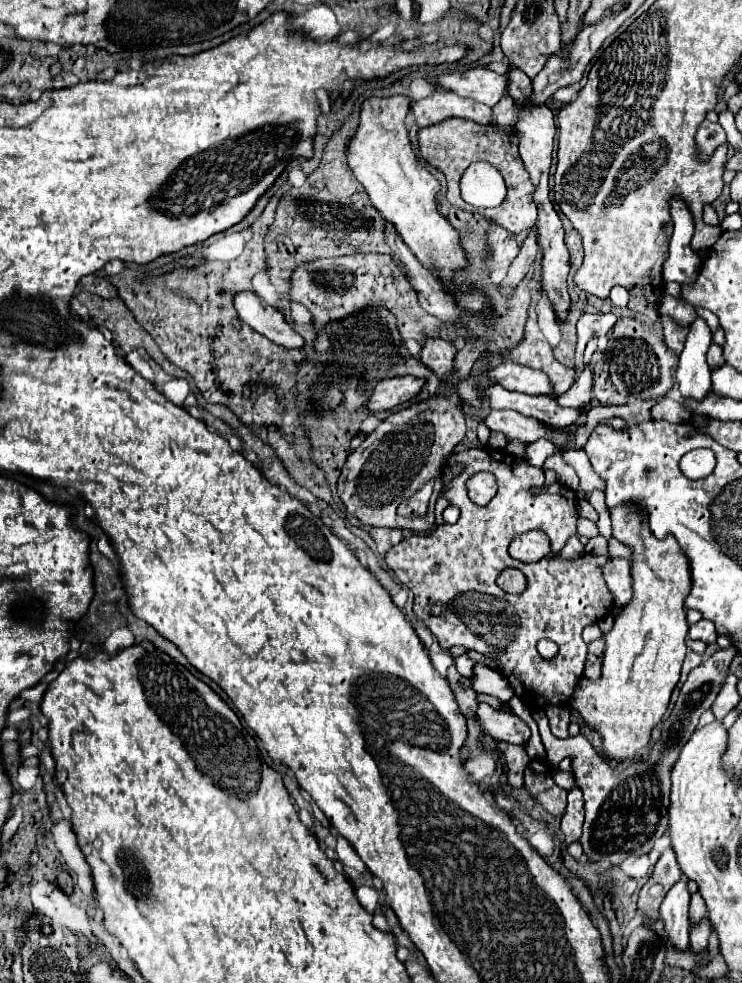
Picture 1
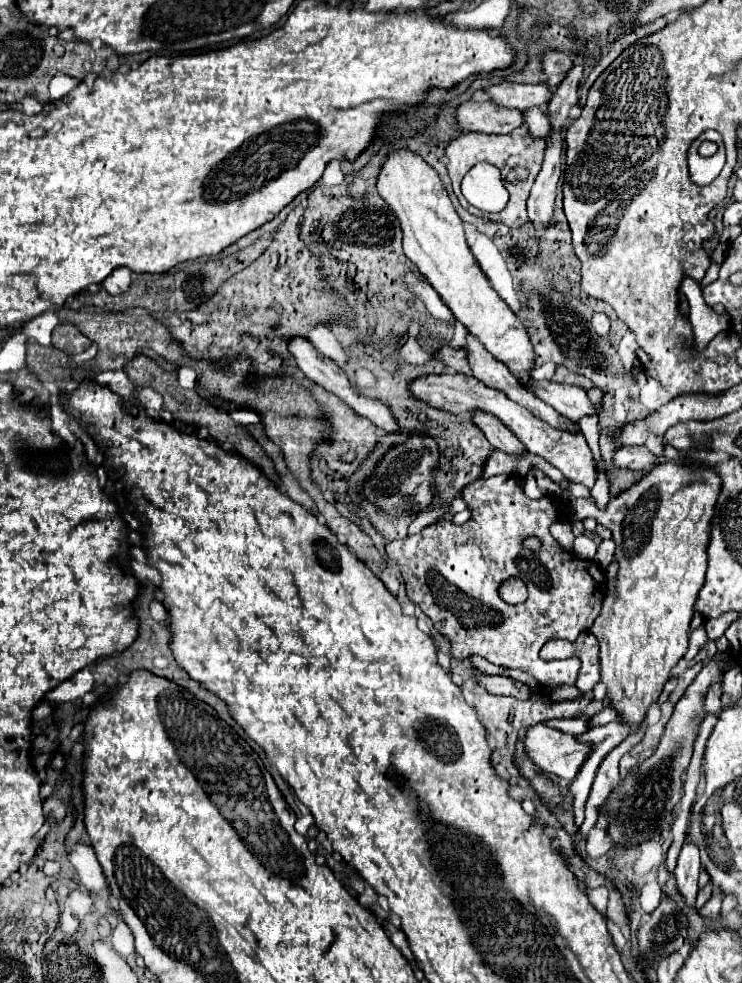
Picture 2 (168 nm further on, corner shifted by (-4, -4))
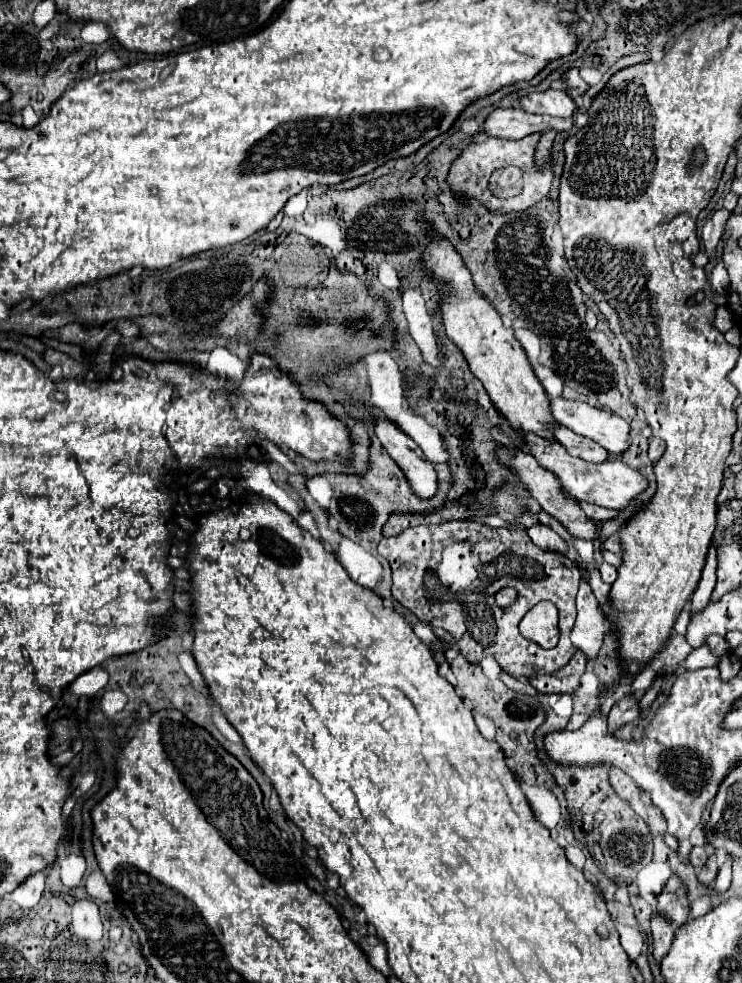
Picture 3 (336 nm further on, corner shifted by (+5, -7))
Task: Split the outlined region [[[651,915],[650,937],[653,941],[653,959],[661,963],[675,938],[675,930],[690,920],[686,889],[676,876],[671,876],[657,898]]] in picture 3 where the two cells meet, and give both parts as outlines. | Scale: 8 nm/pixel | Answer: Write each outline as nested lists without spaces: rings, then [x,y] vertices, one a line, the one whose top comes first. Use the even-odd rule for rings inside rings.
[[[671,876],[664,885],[660,895],[657,898],[654,907],[656,914],[664,917],[668,924],[679,929],[682,925],[686,925],[690,920],[690,908],[686,889],[676,876]]]
[[[654,911],[651,915],[651,925],[650,925],[650,937],[653,941],[653,959],[657,963],[661,963],[669,949],[671,949],[671,944],[675,938],[675,930],[664,917],[659,916]]]

